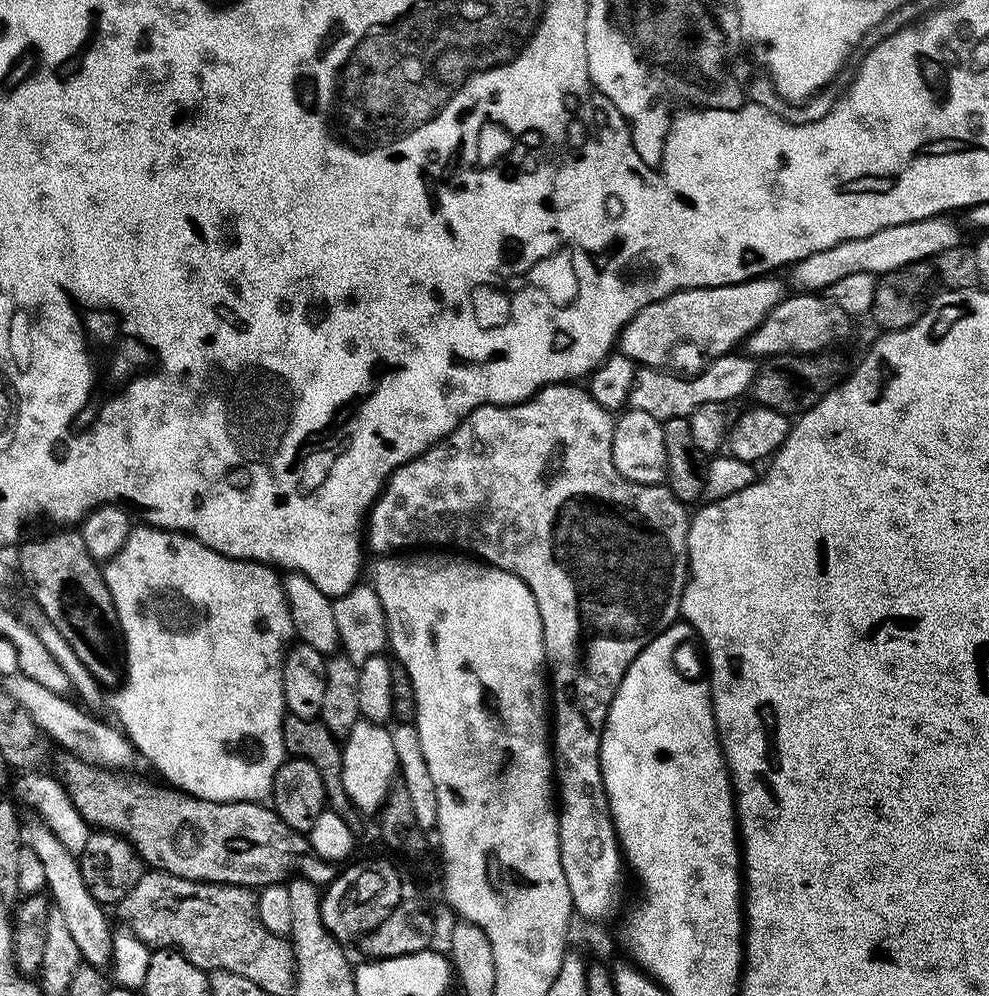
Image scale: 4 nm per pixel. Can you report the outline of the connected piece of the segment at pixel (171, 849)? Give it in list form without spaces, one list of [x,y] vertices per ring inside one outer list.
[[[64,754],[61,757],[56,764],[55,775],[64,785],[78,814],[93,829],[116,833],[127,839],[149,869],[169,872],[194,882],[240,884],[253,890],[287,881],[293,874],[318,886],[327,886],[338,875],[337,865],[314,854],[314,846],[308,844],[307,835],[292,831],[267,803],[255,800],[201,800],[199,796],[189,796],[163,783],[135,784],[132,780],[115,780],[111,771],[87,764],[77,756]]]

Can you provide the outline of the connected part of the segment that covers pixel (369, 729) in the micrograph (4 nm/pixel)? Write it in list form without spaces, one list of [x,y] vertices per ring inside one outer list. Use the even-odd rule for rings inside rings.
[[[361,718],[354,726],[354,730],[350,730],[350,734],[342,740],[342,786],[346,786],[346,794],[353,808],[357,808],[365,817],[375,817],[383,806],[386,794],[391,790],[397,776],[398,761],[391,731],[385,725],[371,724],[370,721]]]

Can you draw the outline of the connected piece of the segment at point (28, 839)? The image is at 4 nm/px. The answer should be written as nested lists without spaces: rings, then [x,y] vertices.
[[[38,819],[26,820],[21,823],[20,843],[29,848],[36,856],[36,860],[43,866],[46,876],[45,887],[49,892],[55,909],[62,914],[74,942],[78,945],[81,959],[93,967],[107,967],[112,960],[113,929],[110,930],[105,909],[89,894],[82,878],[77,857],[66,850],[64,844],[58,840],[51,829]]]

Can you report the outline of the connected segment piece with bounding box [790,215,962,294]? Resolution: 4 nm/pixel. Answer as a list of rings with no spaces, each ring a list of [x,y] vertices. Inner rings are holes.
[[[947,215],[931,216],[918,222],[886,226],[886,230],[878,230],[878,234],[866,234],[866,238],[850,238],[846,242],[838,242],[791,265],[792,280],[800,287],[797,289],[816,294],[850,274],[870,274],[879,278],[890,270],[898,270],[914,262],[931,261],[942,254],[942,250],[950,250],[950,246],[958,246],[962,242],[959,226],[948,219],[952,218]]]

